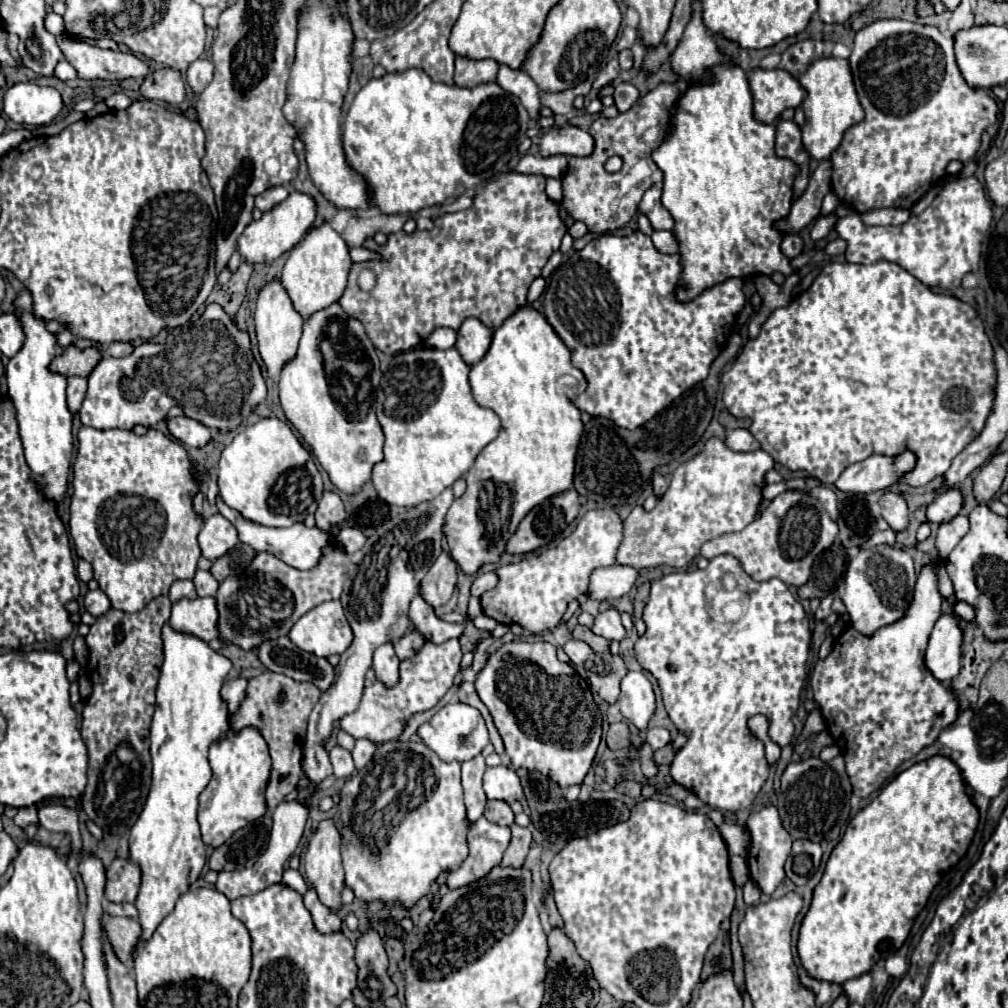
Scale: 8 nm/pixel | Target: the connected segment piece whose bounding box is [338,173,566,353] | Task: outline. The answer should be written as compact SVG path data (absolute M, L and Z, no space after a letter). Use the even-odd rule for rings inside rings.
M500 173L474 193L474 205L458 213L446 213L434 219L432 231L398 231L388 235L384 245L378 245L372 237L366 237L364 247L378 253L380 259L354 263L348 277L348 287L340 297L342 309L362 321L366 335L374 347L382 353L400 353L420 345L436 327L458 329L466 317L476 317L486 327L494 329L520 305L526 303L530 283L542 273L548 257L560 249L560 241L566 233L558 211L560 203L554 203L544 191L546 177ZM362 269L372 269L378 283L372 291L362 291L356 283Z

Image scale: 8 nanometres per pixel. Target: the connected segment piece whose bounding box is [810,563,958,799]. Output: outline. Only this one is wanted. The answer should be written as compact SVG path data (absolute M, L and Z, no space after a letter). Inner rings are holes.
M930 563L918 573L914 601L898 625L886 625L886 629L878 629L874 637L862 637L854 627L844 627L842 635L834 643L832 653L824 661L818 661L812 671L810 683L814 701L820 705L826 727L846 759L846 773L850 777L854 795L860 799L878 791L906 759L932 745L940 731L950 727L958 717L958 703L954 693L950 687L944 687L940 681L936 681L924 665L926 645L932 627L940 617L940 605L942 597L936 581L936 565Z

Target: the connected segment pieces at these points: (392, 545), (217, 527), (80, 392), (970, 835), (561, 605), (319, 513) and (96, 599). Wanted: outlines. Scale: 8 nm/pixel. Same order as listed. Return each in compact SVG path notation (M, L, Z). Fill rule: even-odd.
M452 487L444 489L432 501L424 501L416 507L410 507L396 517L384 521L372 537L366 539L364 547L350 555L348 579L342 591L342 607L346 611L346 619L354 631L352 645L340 655L340 663L336 665L336 677L328 691L320 695L310 719L308 719L308 735L302 749L302 773L308 779L308 787L298 789L298 801L312 809L312 797L322 779L332 775L332 765L324 743L328 743L332 729L340 723L340 719L354 709L358 709L362 691L364 691L364 675L372 667L372 653L386 641L400 639L410 621L408 621L408 605L418 593L418 585L422 577L428 573L428 567L434 565L438 555L442 553L444 541L444 525L446 511L454 501Z
M214 513L212 517L204 519L198 535L198 543L200 543L202 555L210 561L216 561L238 543L238 533L226 517L222 517L220 513Z
M68 377L66 397L68 397L70 413L78 413L80 411L84 395L86 395L86 379L84 377Z
M934 755L926 761L920 761L908 769L904 769L902 773L898 773L882 791L876 799L872 799L848 825L846 833L842 835L840 843L834 847L828 863L826 863L826 871L822 875L822 881L816 885L814 889L814 899L812 899L812 905L806 913L806 917L802 919L802 927L800 927L800 937L798 937L798 955L800 955L800 961L804 965L804 969L816 977L816 979L824 979L824 981L832 981L832 983L844 983L848 979L854 979L854 977L860 977L864 973L868 973L876 959L882 959L882 957L890 957L898 951L898 947L902 947L902 943L906 941L908 933L910 933L910 927L912 927L912 921L916 919L916 915L926 907L928 903L928 897L932 893L932 889L940 883L942 879L942 873L950 871L968 851L972 839L974 839L974 833L976 833L976 827L978 827L978 821L980 821L980 813L972 801L972 797L966 793L966 785L964 785L964 779L962 779L962 773L960 769L956 767L956 763L944 755Z
M590 509L586 511L576 529L560 539L556 545L548 545L538 555L522 559L518 563L500 565L494 569L498 585L482 593L480 603L484 615L496 619L502 625L520 625L530 633L552 631L568 609L568 603L588 591L588 579L594 569L616 565L616 551L622 543L622 519L614 509Z
M324 493L322 501L316 509L316 527L322 531L330 531L336 525L342 525L346 519L344 503L336 493Z
M96 589L96 591L88 591L88 595L84 597L84 607L86 607L86 611L88 611L90 615L100 617L100 615L106 613L112 605L110 605L110 599L108 599L100 589Z

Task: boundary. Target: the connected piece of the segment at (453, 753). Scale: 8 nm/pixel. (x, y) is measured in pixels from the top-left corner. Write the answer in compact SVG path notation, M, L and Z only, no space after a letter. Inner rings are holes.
M450 703L446 707L442 707L428 723L424 723L418 729L418 735L422 737L424 745L428 745L446 763L450 763L450 761L460 761L460 763L470 761L490 743L488 729L484 725L480 711L470 707L470 705L464 705L464 703Z

